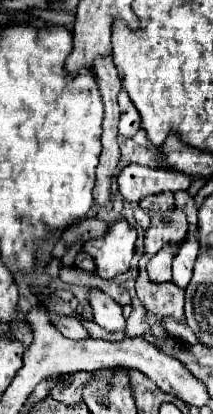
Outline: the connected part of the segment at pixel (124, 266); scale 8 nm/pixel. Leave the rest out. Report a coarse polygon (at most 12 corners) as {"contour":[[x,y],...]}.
{"contour":[[125,220],[83,244],[95,274],[111,280],[131,268],[137,232]]}

